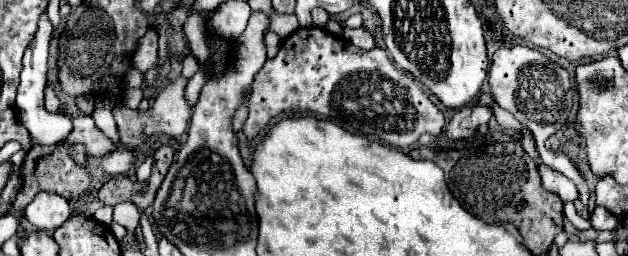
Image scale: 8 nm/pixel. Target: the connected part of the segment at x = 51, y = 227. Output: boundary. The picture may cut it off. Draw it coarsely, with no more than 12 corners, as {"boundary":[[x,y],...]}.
{"boundary":[[40,191],[24,211],[42,231],[56,231],[70,217],[70,203]]}

